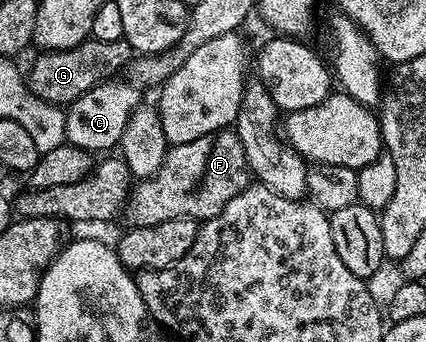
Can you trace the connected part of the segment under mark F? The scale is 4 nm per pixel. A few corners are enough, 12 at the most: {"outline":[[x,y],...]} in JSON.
{"outline":[[231,128],[169,148],[133,184],[135,227],[210,220],[250,183]]}

